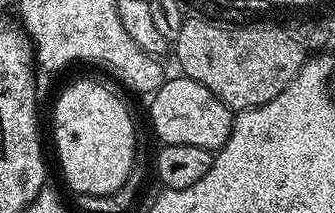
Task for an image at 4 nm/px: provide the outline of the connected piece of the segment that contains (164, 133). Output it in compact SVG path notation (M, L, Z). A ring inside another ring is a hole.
M183 76L169 77L151 95L152 130L165 146L186 144L194 148L217 151L226 144L232 131L234 112L210 88Z

